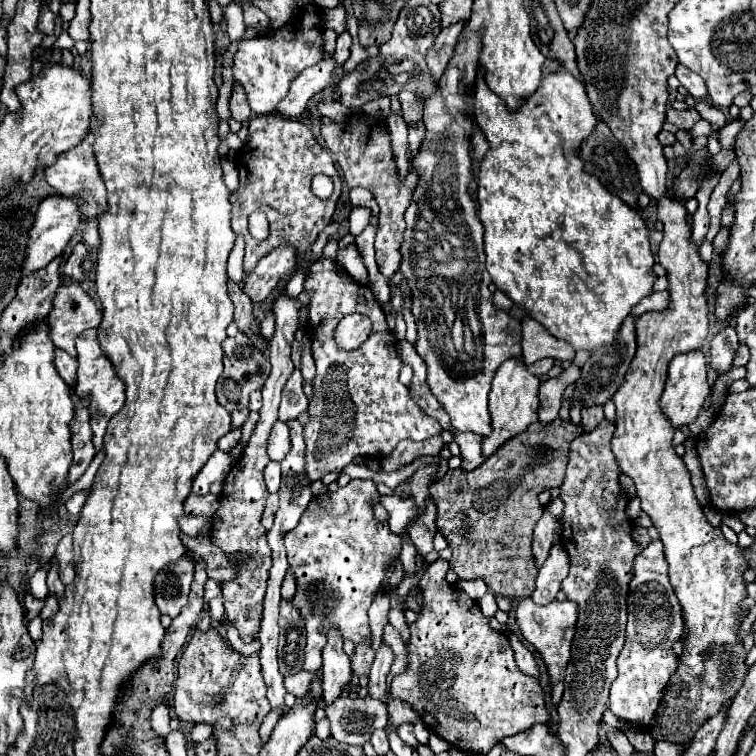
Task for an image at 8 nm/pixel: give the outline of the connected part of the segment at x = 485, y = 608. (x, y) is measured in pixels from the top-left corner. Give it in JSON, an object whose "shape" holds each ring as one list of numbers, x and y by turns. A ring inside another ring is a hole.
{"shape":[[487,591,487,593,483,595,483,599,479,601,479,605,481,605,481,611,483,611,487,617,493,617,493,615,495,615,495,611,497,611,495,595,493,595,491,591]]}

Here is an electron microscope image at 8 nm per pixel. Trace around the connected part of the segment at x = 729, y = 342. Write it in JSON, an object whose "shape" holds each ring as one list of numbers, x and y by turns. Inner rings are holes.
{"shape":[[725,327,719,335,711,339,709,365,717,375,723,375,733,367,733,357,737,353,737,347,739,347,739,339,733,327]]}

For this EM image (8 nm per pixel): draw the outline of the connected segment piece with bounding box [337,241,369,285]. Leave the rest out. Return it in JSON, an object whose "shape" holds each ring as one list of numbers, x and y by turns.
{"shape":[[351,241,345,249,337,249,337,263,343,265,343,269,349,273,349,277,353,281,357,281,359,285,369,283,369,273,367,273,367,267,363,263,363,257,361,257,355,241]]}

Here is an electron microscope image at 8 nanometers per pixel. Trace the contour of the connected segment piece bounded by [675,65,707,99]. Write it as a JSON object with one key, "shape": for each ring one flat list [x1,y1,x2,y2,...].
{"shape":[[677,65,677,71,675,71,677,79,681,81,681,85,697,99,705,97,707,95,707,89,705,89,705,83,701,81,701,77,697,77,697,73,685,69,685,65]]}

